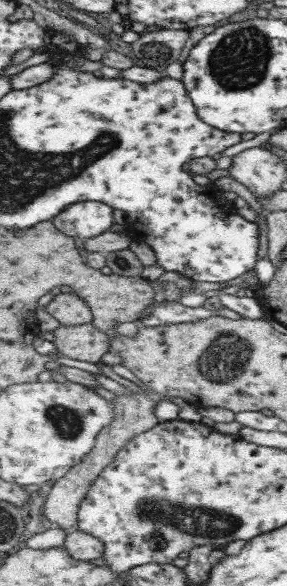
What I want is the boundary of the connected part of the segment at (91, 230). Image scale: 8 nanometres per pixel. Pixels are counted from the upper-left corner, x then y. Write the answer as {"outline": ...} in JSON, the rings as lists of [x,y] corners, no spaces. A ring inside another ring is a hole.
{"outline":[[[76,202],[52,221],[64,234],[88,241],[110,230],[114,224],[114,209],[104,202]]]}

